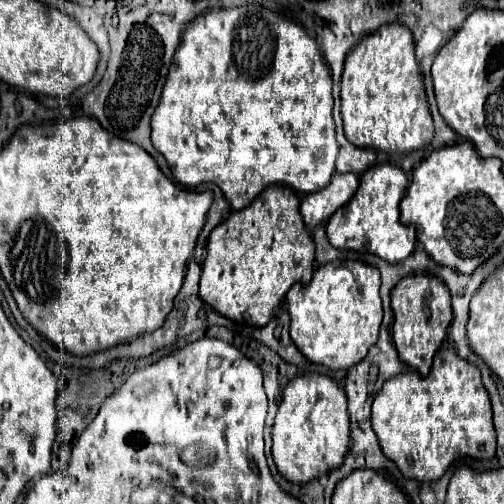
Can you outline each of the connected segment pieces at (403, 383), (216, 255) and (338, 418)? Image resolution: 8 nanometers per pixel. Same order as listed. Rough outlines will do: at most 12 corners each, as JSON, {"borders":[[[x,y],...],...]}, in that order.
{"borders":[[[440,350],[390,378],[372,430],[402,476],[496,452],[480,372]],[[274,184],[208,236],[200,300],[266,326],[314,242]],[[324,374],[288,382],[272,456],[290,482],[342,466],[344,390]]]}

